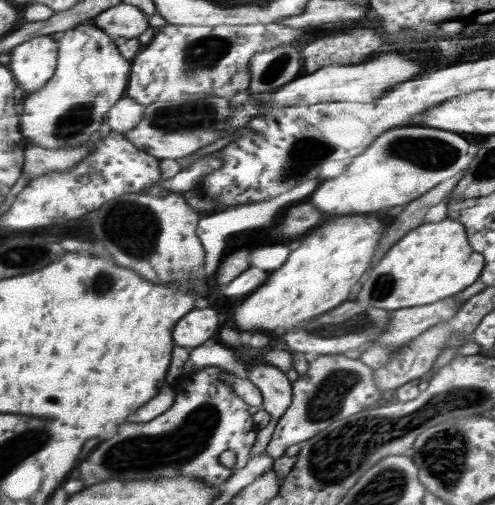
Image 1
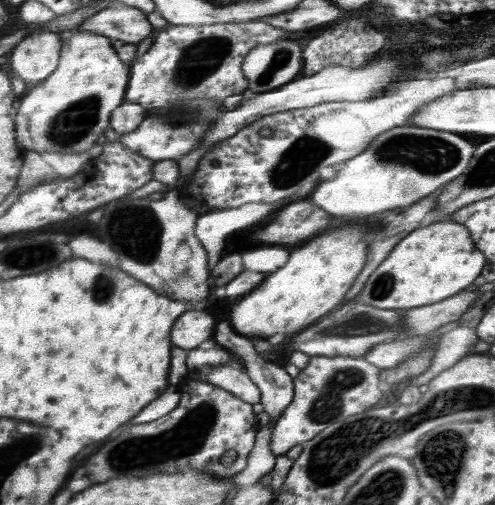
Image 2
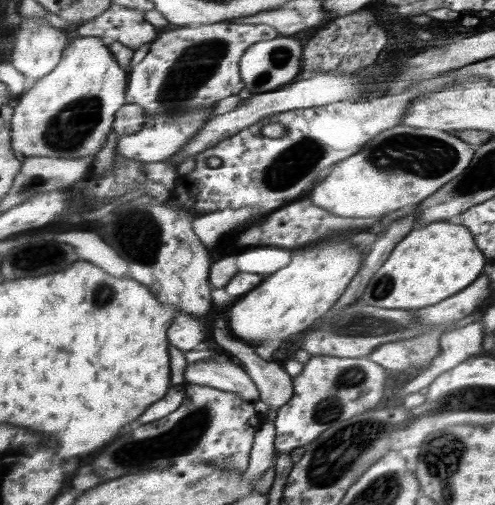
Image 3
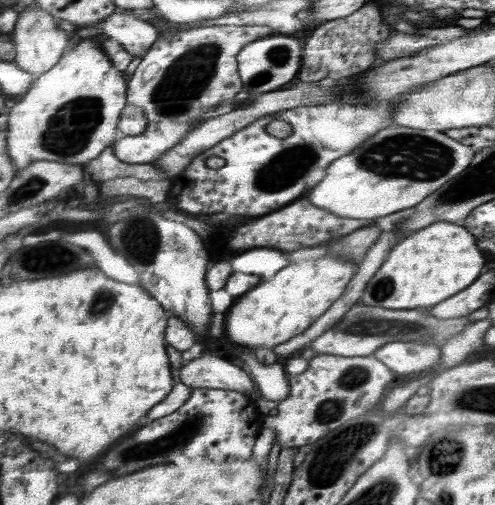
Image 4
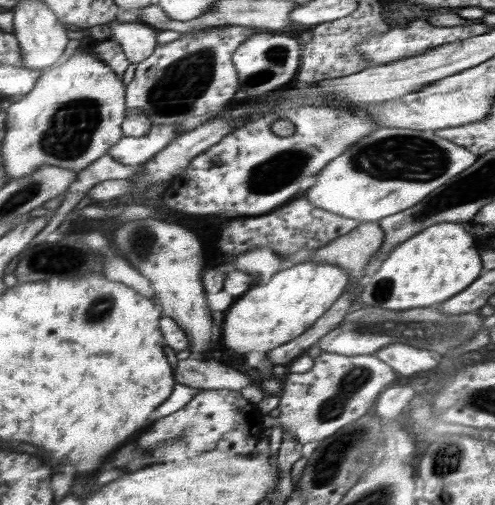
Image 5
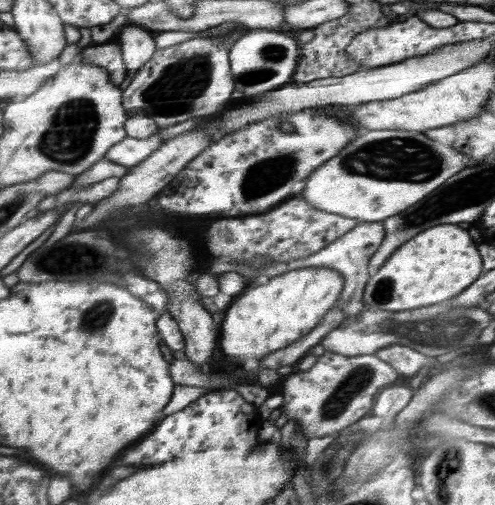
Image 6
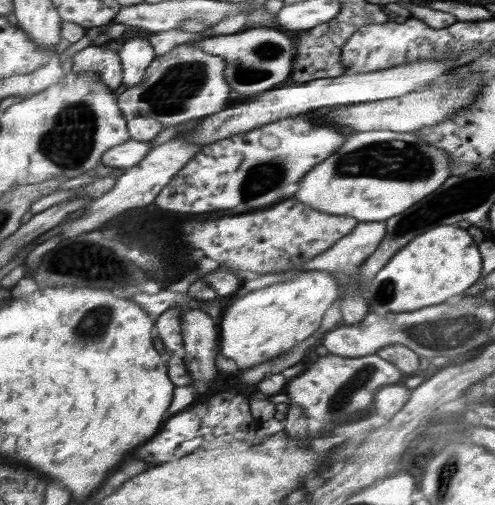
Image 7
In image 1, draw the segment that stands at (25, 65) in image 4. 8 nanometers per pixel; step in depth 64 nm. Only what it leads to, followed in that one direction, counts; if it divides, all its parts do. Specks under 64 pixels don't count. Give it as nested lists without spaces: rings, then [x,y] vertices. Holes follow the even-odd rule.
[[[36,36],[15,46],[11,52],[10,71],[26,94],[40,90],[54,77],[58,44],[52,36]]]

